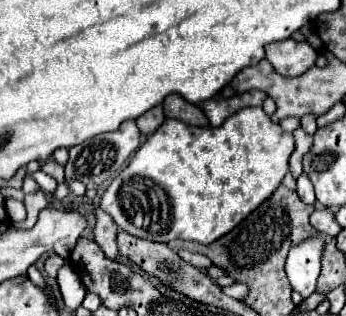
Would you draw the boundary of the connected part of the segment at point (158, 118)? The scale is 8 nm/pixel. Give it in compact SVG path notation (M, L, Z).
M153 106L153 108L147 110L145 114L141 114L135 122L137 122L139 130L149 136L149 134L153 134L153 132L163 124L163 120L165 120L165 116L163 116L163 106Z

